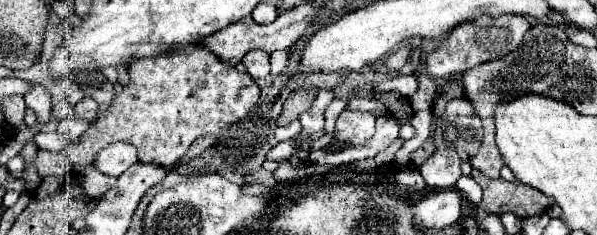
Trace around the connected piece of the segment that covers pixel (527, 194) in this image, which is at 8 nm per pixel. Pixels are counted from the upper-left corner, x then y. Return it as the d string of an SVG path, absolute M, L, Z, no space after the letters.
M472 170L472 178L482 186L484 198L480 202L480 208L488 214L514 214L518 218L528 218L542 214L546 208L550 208L554 202L546 194L540 194L540 190L524 186L520 182L506 182L502 178L488 178L478 170Z

